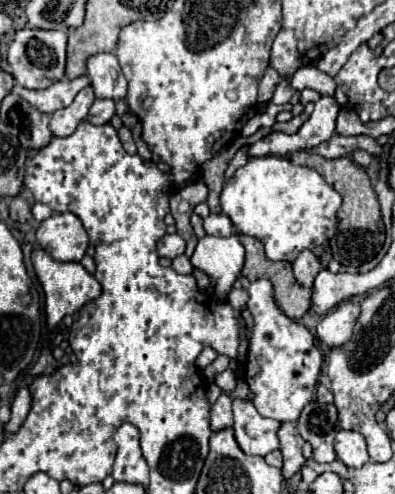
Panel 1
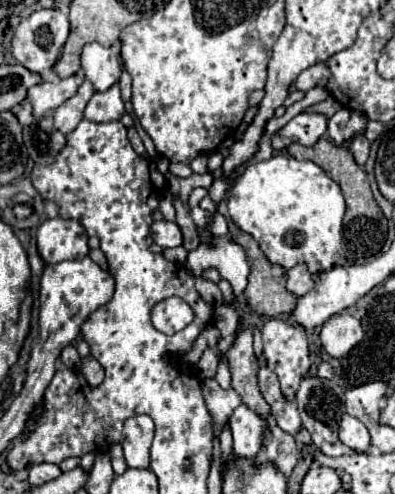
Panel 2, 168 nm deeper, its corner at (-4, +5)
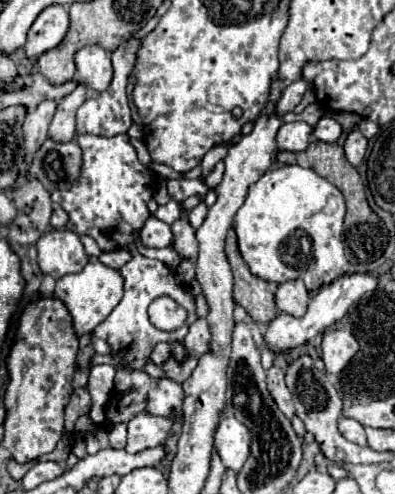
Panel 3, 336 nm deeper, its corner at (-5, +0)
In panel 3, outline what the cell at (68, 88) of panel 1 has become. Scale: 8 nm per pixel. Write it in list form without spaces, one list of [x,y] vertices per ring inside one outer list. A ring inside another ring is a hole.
[[[43,101],[35,111],[27,113],[27,119],[23,123],[23,137],[25,137],[25,161],[31,163],[37,149],[47,139],[47,129],[53,119],[53,113],[57,109],[57,101]]]

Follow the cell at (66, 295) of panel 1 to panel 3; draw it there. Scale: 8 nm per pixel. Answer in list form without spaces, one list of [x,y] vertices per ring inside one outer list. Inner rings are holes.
[[[89,261],[81,273],[65,275],[57,281],[55,293],[57,299],[63,299],[67,303],[71,315],[73,315],[73,325],[77,335],[91,333],[101,321],[107,319],[107,315],[115,309],[115,305],[123,297],[123,277],[117,269],[111,269],[103,265],[101,261]]]

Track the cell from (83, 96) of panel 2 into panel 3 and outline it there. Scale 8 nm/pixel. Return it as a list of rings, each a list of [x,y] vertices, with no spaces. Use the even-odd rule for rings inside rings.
[[[79,85],[73,93],[63,97],[57,105],[57,111],[53,115],[51,127],[49,127],[49,137],[57,143],[69,143],[75,137],[75,113],[87,99],[87,89]]]

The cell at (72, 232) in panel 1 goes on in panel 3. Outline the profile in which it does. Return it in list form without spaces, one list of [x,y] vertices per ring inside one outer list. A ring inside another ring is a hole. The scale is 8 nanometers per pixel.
[[[67,229],[45,233],[37,243],[37,253],[41,271],[53,279],[61,279],[69,273],[79,273],[89,261],[79,235]]]

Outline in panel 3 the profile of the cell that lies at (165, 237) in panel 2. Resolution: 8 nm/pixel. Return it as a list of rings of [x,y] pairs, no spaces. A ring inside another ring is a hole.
[[[149,217],[143,223],[139,237],[141,237],[143,245],[147,245],[147,247],[169,247],[173,243],[173,233],[171,233],[169,225],[159,221],[157,217]]]

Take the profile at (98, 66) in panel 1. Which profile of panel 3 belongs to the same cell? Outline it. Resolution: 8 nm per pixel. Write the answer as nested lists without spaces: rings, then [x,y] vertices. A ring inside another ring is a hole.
[[[87,45],[75,53],[77,77],[93,91],[101,93],[109,87],[113,77],[113,65],[107,51],[99,45]]]

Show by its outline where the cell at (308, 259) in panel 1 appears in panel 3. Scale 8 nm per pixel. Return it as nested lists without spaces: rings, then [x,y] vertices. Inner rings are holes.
[[[301,279],[281,283],[277,293],[275,293],[275,303],[281,313],[293,315],[293,317],[303,317],[309,305],[309,293],[305,289],[305,283]]]

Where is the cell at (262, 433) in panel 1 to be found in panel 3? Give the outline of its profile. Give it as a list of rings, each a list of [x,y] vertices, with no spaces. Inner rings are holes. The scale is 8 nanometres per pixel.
[[[233,415],[221,419],[215,433],[215,449],[227,469],[239,471],[247,461],[251,447],[251,435],[243,423],[239,423]]]

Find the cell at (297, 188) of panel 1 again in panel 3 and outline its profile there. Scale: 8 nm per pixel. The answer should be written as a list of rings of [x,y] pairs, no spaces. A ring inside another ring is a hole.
[[[281,165],[273,171],[267,171],[257,183],[249,187],[247,199],[235,215],[233,229],[237,233],[239,253],[255,277],[273,283],[301,279],[311,293],[321,289],[323,285],[329,285],[351,269],[343,247],[343,217],[345,201],[331,181],[323,179],[313,169],[305,169],[299,165]]]

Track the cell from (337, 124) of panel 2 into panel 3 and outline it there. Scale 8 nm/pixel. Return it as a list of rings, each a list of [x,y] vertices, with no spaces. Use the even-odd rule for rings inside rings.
[[[323,115],[319,119],[319,123],[313,127],[313,137],[317,137],[319,141],[325,141],[325,143],[335,143],[341,135],[341,125],[331,119],[329,115]]]

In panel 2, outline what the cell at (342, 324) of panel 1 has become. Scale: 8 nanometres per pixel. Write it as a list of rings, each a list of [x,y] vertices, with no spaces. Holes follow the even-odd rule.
[[[340,312],[328,318],[322,324],[322,332],[320,332],[322,346],[332,358],[346,356],[362,340],[362,336],[364,332],[360,320],[348,312]]]

